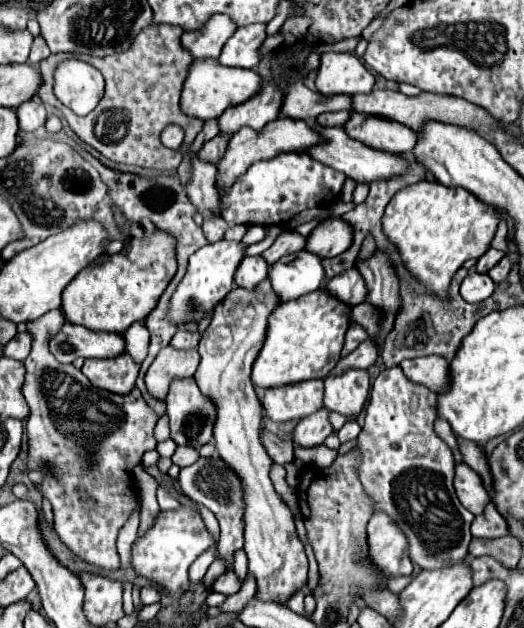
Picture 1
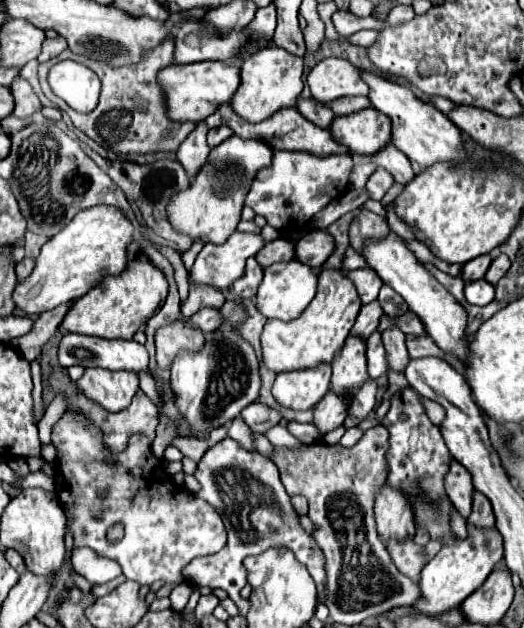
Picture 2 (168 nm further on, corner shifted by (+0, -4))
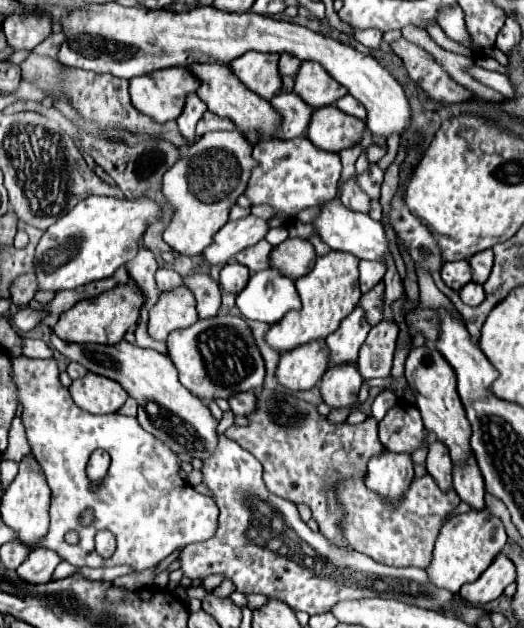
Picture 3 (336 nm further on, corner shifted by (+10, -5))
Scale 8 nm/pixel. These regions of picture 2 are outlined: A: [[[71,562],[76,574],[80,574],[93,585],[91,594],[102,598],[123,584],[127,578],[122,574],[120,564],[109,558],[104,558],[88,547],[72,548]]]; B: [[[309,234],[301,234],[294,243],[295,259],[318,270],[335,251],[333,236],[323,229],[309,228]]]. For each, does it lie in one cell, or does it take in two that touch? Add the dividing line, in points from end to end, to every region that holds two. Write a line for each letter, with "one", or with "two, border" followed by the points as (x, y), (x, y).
A: two, border (121, 573), (110, 581), (93, 585)
B: one

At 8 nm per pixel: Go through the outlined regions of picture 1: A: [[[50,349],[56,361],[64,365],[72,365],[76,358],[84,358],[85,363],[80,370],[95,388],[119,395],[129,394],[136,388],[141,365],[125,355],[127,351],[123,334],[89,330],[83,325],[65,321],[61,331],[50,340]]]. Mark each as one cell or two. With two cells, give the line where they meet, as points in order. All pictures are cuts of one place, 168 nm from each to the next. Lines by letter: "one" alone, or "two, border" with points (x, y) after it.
A: two, border (125, 355), (105, 358), (85, 359)

